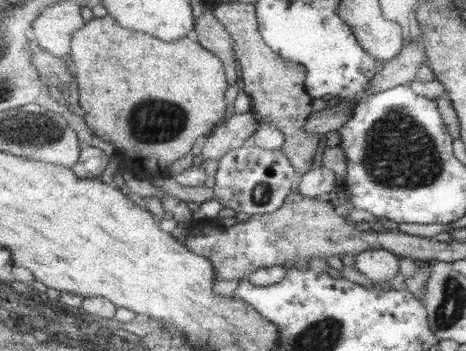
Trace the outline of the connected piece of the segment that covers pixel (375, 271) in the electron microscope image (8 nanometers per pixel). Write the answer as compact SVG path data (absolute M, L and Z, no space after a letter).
M372 249L355 256L353 266L370 279L370 285L387 286L400 273L400 257L386 250Z

